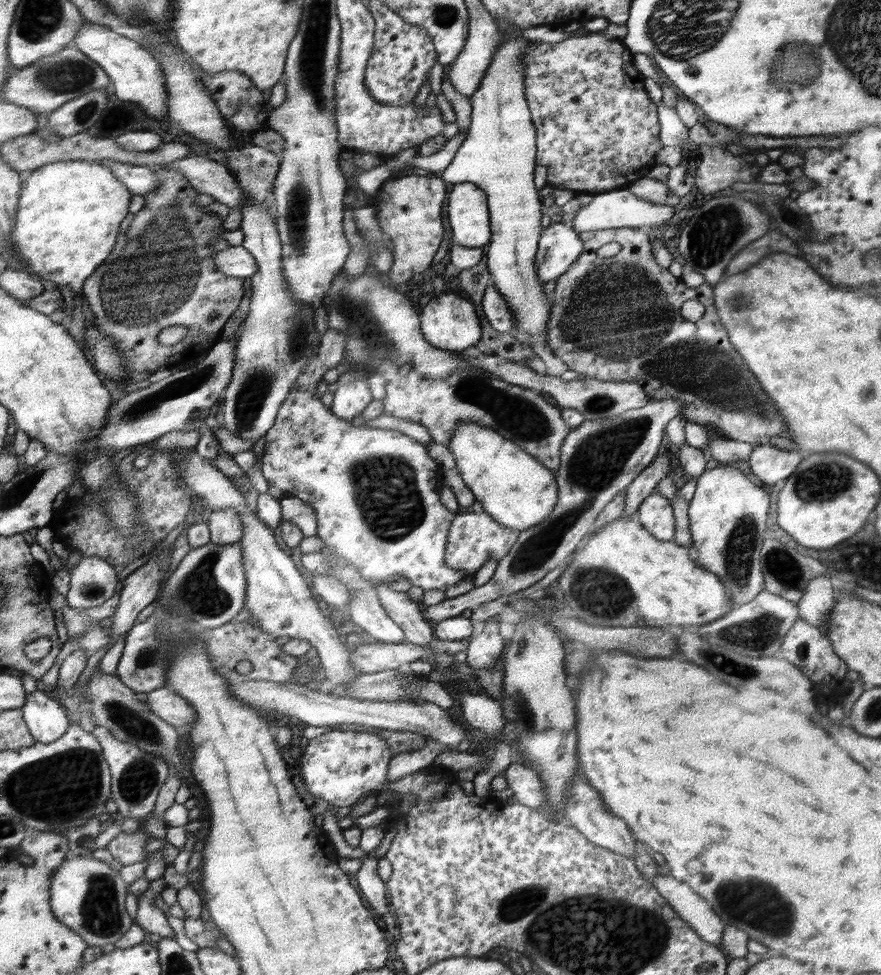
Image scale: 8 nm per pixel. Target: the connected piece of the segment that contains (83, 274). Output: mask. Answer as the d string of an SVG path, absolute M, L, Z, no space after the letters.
M59 161L32 169L32 175L21 188L20 224L16 224L14 248L24 256L29 271L36 278L60 286L70 286L74 294L82 292L83 284L103 264L116 244L120 222L128 214L132 194L110 168L99 162Z

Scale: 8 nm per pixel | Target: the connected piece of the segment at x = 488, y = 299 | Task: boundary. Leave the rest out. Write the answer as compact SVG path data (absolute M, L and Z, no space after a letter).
M490 285L483 296L483 313L488 319L490 326L498 332L510 332L515 328L515 316L509 306L494 287Z

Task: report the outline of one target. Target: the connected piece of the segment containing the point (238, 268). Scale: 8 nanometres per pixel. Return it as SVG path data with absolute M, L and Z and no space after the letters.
M242 245L225 246L215 252L215 267L226 276L245 279L259 270L258 261Z

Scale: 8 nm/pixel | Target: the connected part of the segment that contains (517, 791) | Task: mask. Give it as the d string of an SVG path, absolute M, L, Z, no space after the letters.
M512 762L503 772L508 788L513 790L512 801L527 807L540 810L545 806L545 790L539 774L534 769L522 763Z

